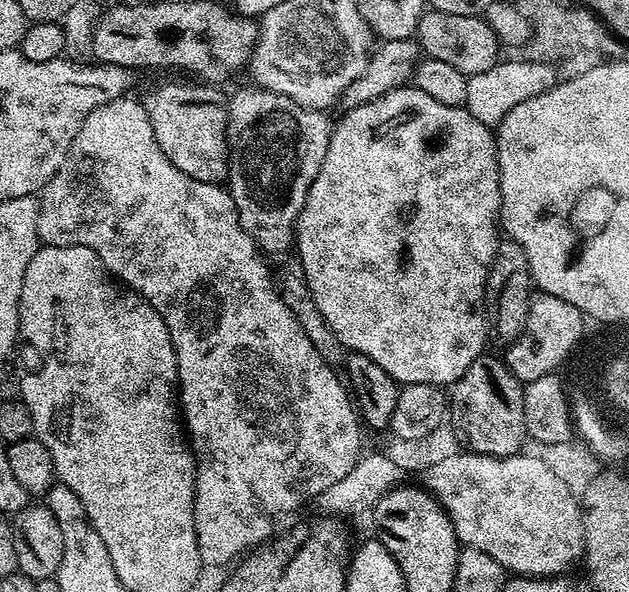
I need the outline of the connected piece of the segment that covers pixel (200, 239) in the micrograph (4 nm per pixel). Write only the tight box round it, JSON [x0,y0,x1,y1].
[38,97,362,568]

